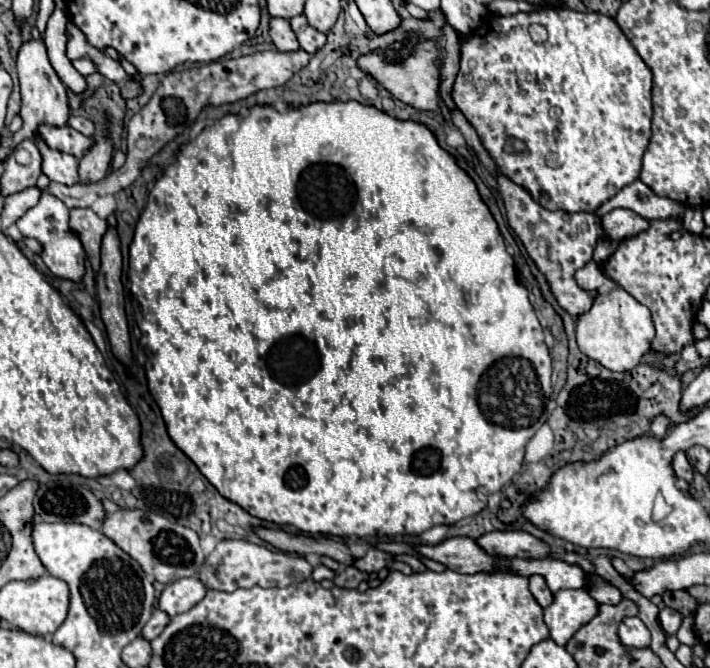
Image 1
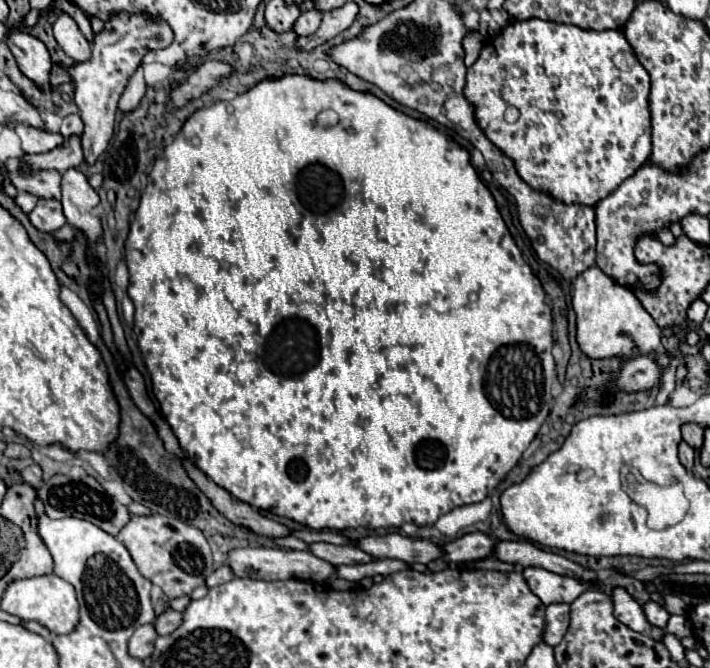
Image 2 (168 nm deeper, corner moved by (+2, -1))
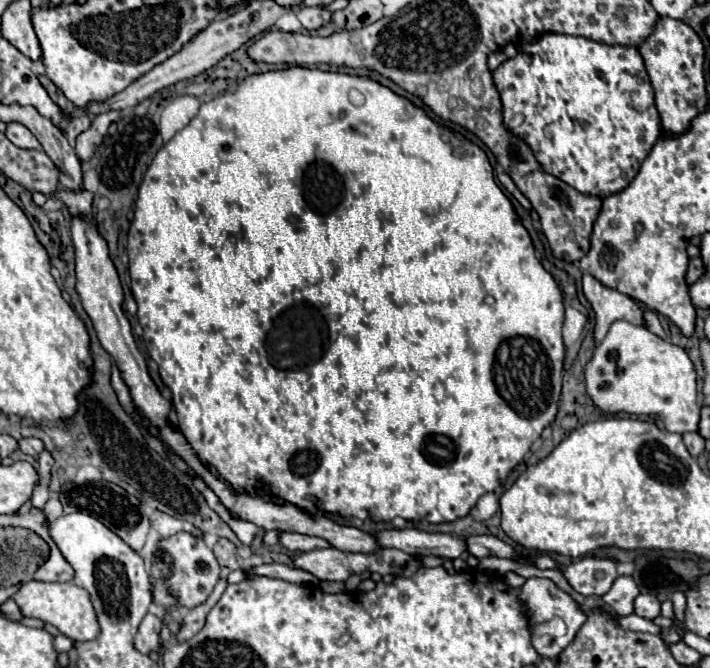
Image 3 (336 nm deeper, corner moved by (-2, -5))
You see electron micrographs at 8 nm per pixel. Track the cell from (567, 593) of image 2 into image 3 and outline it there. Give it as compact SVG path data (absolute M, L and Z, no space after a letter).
M586 557L580 559L572 565L568 565L564 571L566 581L570 587L580 593L580 595L598 595L602 597L604 593L610 591L612 583L616 581L616 561L610 559L594 559Z

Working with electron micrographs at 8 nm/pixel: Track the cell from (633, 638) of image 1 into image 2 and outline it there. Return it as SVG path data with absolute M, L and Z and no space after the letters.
M624 587L612 589L612 601L614 601L614 615L618 621L622 621L624 625L628 625L638 633L644 633L650 627L640 603Z

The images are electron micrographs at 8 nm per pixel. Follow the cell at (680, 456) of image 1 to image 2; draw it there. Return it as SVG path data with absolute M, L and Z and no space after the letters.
M680 443L680 447L678 447L680 451L678 451L678 455L680 455L680 461L682 461L682 465L686 467L686 469L692 469L692 465L694 465L694 449L692 447L688 447L688 443Z

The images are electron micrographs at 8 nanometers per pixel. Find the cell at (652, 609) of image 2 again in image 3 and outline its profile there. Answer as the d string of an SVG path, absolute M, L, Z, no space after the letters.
M638 595L634 601L636 615L644 619L656 619L660 615L660 601L654 595Z

